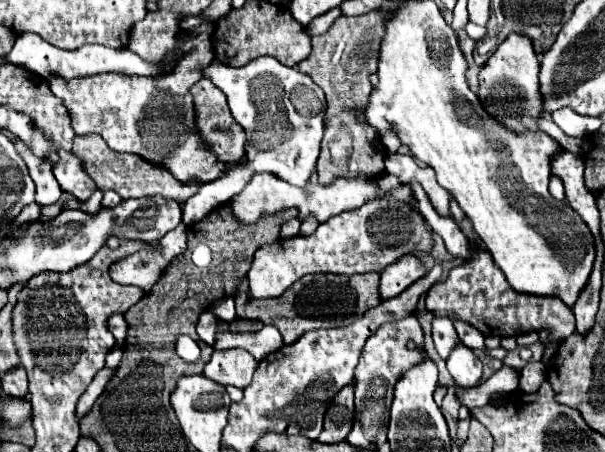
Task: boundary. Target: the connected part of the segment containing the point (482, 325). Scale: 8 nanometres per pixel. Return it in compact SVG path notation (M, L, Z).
M410 182L410 186L414 188L414 194L418 196L418 208L420 208L422 216L426 216L426 222L430 224L430 228L438 236L442 236L446 250L452 256L464 258L464 264L456 266L450 272L450 276L446 278L446 282L434 284L428 290L428 294L426 294L428 310L432 310L434 314L444 314L444 316L456 314L456 318L470 322L484 336L516 336L516 334L526 334L526 332L544 328L550 334L552 342L554 340L562 342L576 330L572 308L568 308L558 296L532 296L532 294L516 292L508 284L504 272L500 268L496 268L490 254L480 244L470 244L468 236L458 228L454 218L440 216L418 182Z

